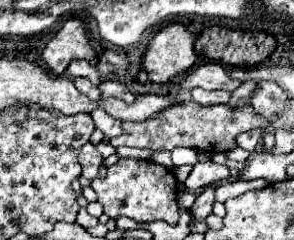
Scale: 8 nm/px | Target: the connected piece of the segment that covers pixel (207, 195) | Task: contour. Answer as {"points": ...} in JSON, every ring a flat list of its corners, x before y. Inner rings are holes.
{"points":[[204,189,202,195,196,199,196,203,190,207,192,219,194,219,194,217,196,217,196,219,204,219,206,213,212,211,212,209,210,209,212,203,214,203,214,191,212,191,212,189]]}

